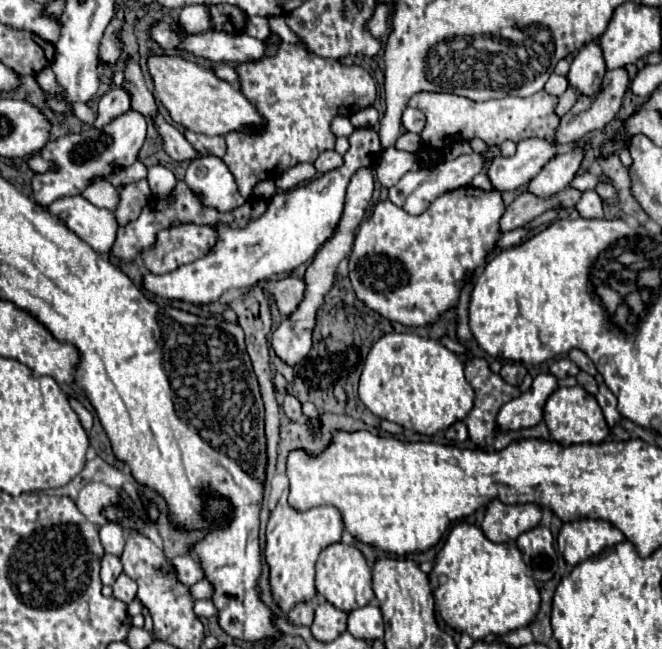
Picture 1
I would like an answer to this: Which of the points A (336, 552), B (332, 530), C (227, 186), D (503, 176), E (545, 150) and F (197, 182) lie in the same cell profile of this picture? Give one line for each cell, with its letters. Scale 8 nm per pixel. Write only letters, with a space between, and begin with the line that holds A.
A
B
C F
D E

